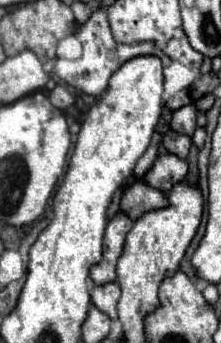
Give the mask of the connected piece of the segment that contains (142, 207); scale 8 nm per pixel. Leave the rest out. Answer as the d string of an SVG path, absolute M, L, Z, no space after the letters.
M135 181L121 197L121 211L125 211L131 219L139 219L141 215L167 207L167 195L145 181Z

